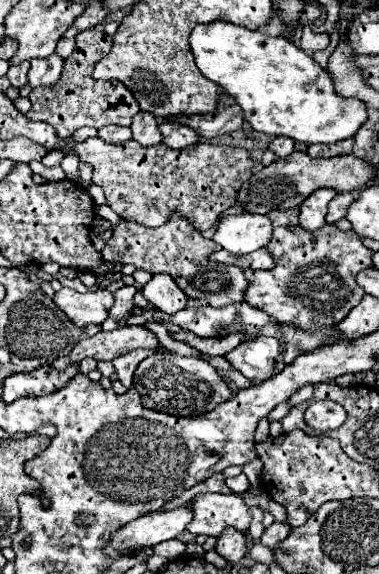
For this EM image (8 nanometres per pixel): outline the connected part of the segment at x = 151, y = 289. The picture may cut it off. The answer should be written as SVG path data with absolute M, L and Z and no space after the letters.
M153 274L151 282L147 282L141 292L165 314L175 314L189 302L189 298L183 294L183 290L179 290L179 286L173 282L173 278L169 278L169 274Z

